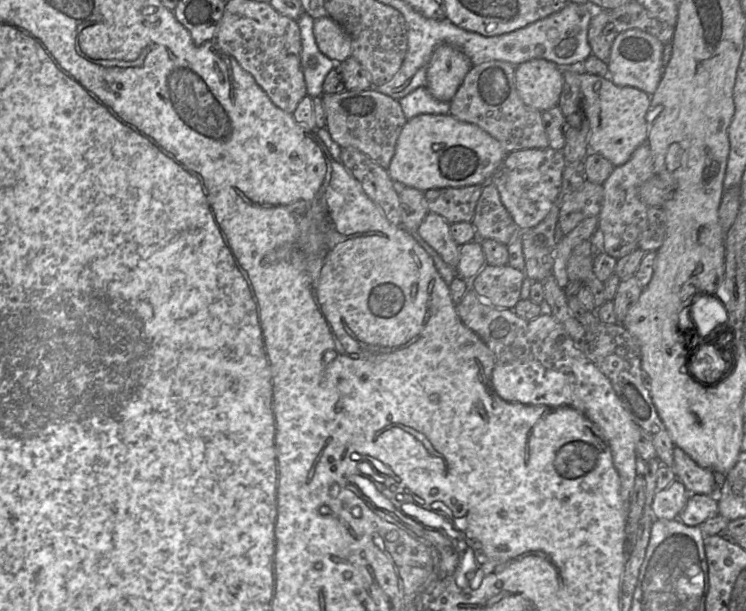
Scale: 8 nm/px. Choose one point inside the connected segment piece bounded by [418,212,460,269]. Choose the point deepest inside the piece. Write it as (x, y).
(434, 229)

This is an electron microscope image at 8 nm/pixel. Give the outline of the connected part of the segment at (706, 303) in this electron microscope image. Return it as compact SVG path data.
M700 294L692 302L691 317L700 336L719 331L728 321L727 310L722 301L715 295Z

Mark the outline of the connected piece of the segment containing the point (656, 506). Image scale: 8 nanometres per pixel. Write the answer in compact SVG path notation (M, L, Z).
M675 479L666 489L656 492L652 503L654 518L677 519L684 509L690 494L684 484Z

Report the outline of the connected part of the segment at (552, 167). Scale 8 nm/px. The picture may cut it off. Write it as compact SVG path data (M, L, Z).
M532 148L508 153L489 182L497 188L502 204L520 231L539 224L549 213L560 192L566 161L562 151Z

